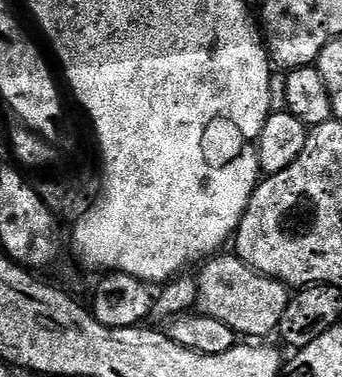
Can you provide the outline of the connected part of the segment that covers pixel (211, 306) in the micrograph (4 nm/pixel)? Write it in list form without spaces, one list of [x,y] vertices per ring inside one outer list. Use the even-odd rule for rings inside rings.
[[[225,253],[210,257],[200,267],[201,274],[196,277],[199,288],[196,309],[227,324],[227,328],[231,328],[238,336],[246,334],[249,337],[246,339],[249,340],[268,339],[265,337],[280,327],[283,312],[287,312],[287,304],[291,297],[290,287],[251,268],[242,258],[238,258],[236,253]]]

